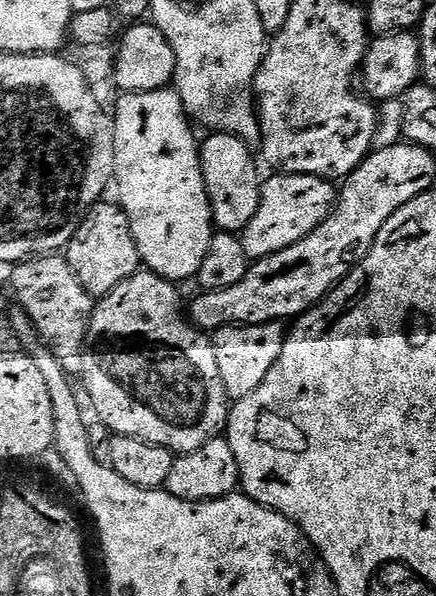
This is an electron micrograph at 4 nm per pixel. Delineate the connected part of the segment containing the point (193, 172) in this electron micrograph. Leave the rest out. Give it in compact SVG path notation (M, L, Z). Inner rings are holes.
M169 87L157 88L154 92L135 92L126 94L121 97L122 105L118 108L118 113L113 113L112 119L114 122L114 149L116 150L116 184L122 187L122 200L120 199L121 207L126 209L132 232L138 242L138 248L141 250L142 258L145 267L156 273L158 276L163 276L166 280L175 282L183 282L182 280L190 280L201 273L204 262L210 253L210 247L216 235L216 225L214 222L214 211L210 205L210 191L206 189L206 179L202 173L202 154L200 151L199 141L194 141L194 132L190 129L192 125L191 117L178 96L177 91L171 90Z

